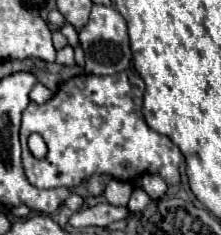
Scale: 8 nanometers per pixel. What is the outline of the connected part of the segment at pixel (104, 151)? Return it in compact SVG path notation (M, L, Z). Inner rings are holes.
M125 70L121 74L113 76L93 76L93 74L83 74L69 78L59 86L55 96L45 102L45 104L29 104L23 112L21 120L21 164L25 170L27 180L37 186L37 188L75 188L79 186L85 178L93 174L111 174L117 180L131 182L135 176L149 172L149 174L161 174L167 184L177 184L179 182L179 162L183 160L181 150L163 134L157 134L151 130L145 120L143 120L143 92L145 92L145 82L133 72ZM31 132L39 132L49 148L47 156L43 160L33 158L33 154L25 146L25 138Z

